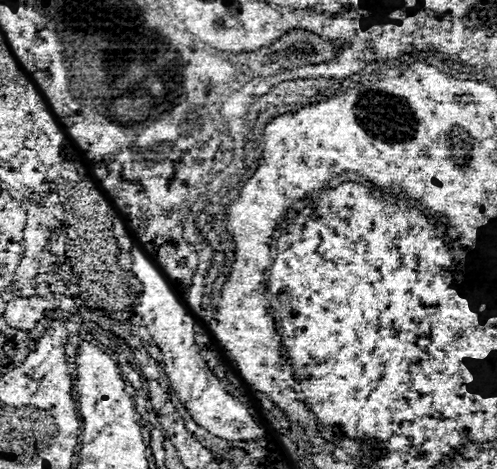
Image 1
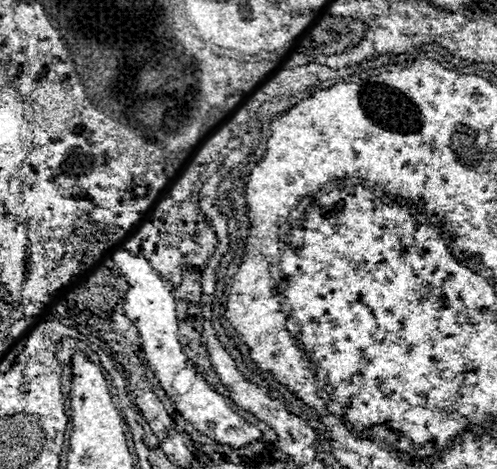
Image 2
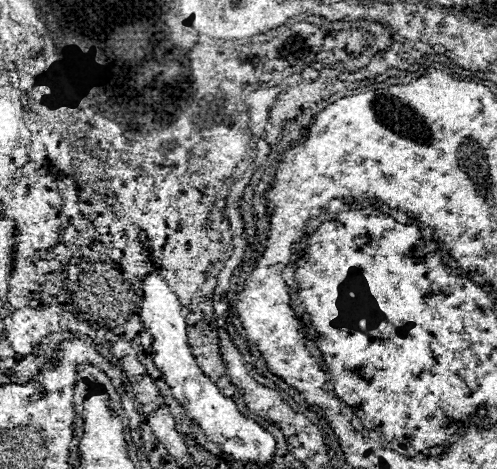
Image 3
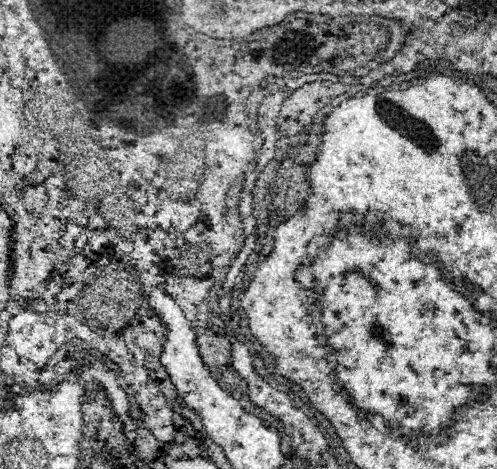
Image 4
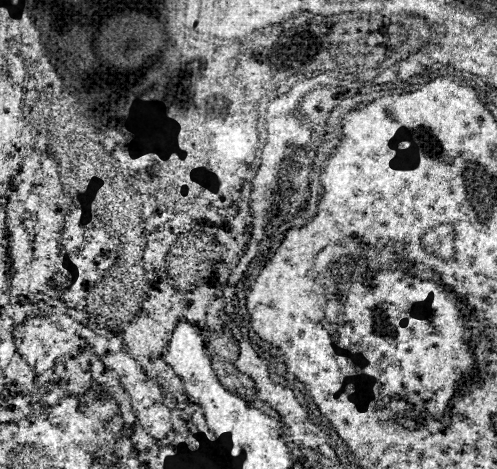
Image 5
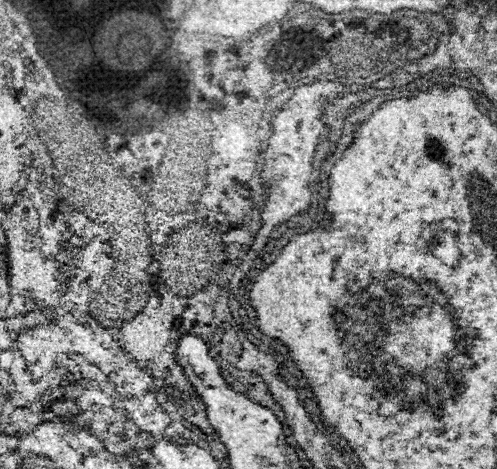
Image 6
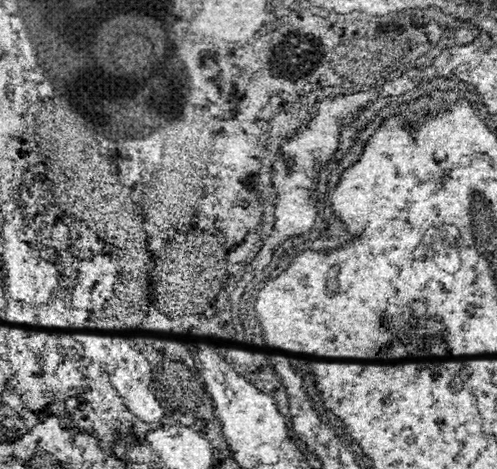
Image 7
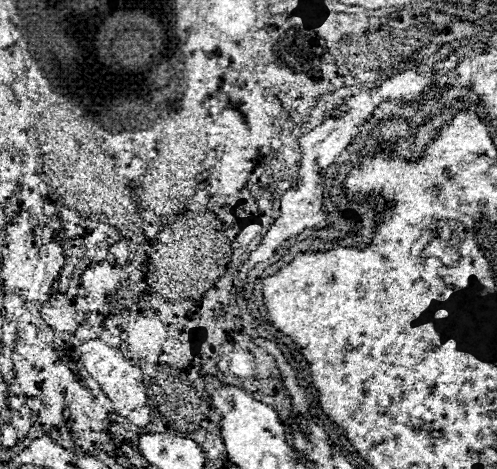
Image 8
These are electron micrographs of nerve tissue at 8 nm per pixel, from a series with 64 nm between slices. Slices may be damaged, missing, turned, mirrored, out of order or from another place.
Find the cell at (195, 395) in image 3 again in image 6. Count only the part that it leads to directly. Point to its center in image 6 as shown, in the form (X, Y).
(257, 451)

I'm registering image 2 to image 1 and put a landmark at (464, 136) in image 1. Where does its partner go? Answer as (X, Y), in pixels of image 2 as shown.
(467, 127)

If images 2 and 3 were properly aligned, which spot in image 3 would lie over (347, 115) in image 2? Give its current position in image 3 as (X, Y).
(354, 122)

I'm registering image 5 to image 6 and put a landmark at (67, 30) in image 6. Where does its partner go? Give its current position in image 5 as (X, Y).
(67, 30)

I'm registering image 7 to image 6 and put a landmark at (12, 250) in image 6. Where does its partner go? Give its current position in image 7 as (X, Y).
(11, 259)

